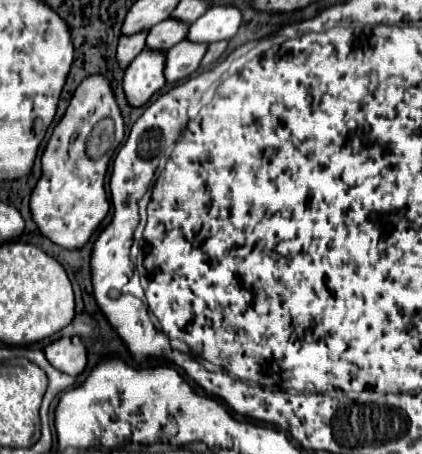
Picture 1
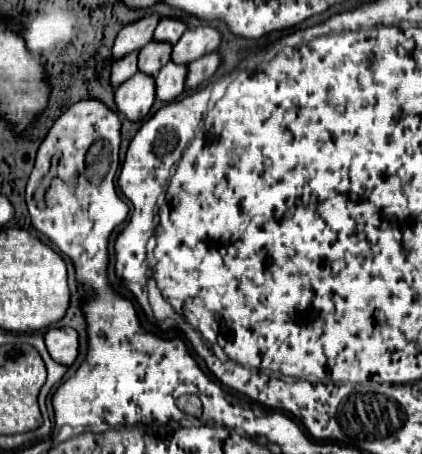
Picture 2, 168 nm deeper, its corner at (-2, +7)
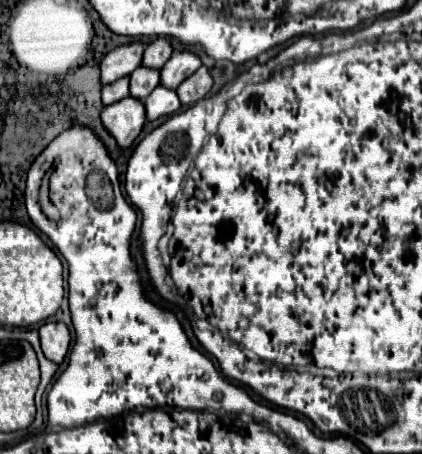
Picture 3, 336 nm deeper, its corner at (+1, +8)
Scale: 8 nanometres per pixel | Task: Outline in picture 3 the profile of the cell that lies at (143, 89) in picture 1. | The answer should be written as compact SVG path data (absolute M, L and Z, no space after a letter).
M126 96L102 110L104 128L118 140L118 146L128 148L140 134L146 122L144 102L132 96Z

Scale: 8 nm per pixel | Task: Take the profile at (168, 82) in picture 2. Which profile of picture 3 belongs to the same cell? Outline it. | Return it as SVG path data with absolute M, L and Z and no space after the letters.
M158 84L152 90L152 94L146 98L144 108L146 108L148 120L156 120L160 116L170 116L170 114L178 112L180 110L180 100L178 100L176 90Z

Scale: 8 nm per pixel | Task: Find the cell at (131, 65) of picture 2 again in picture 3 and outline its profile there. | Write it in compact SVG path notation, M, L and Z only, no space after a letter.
M124 76L124 78L120 78L120 80L112 82L112 84L106 84L102 88L102 104L104 106L108 106L108 104L112 104L116 100L122 100L124 96L128 96L128 76Z

